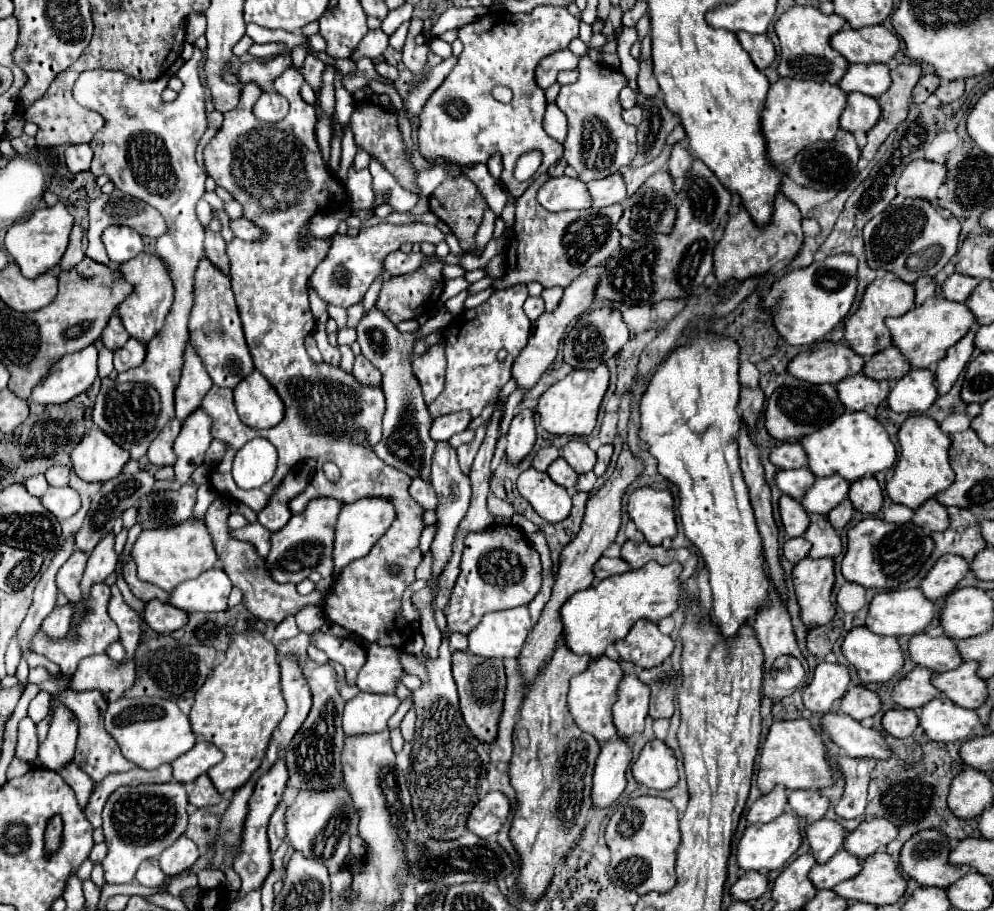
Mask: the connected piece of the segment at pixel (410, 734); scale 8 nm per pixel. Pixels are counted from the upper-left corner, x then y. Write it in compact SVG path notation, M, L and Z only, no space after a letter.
M411 708L406 715L404 716L401 724L400 730L401 734L405 741L411 742L414 738L415 733L415 721L416 721L416 713L413 708Z

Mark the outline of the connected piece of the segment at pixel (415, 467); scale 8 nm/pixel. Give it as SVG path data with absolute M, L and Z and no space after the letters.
M374 305L358 323L358 343L362 347L362 355L370 359L380 371L382 371L382 389L386 395L386 413L384 413L384 435L382 441L374 447L374 453L388 465L392 465L398 471L406 471L410 477L422 477L430 481L430 463L434 453L434 441L430 439L428 431L432 427L432 417L426 409L426 403L422 399L422 389L418 379L412 373L410 365L410 353L412 343L418 337L424 337L426 333L440 331L452 321L452 315L448 311L438 311L434 317L430 317L418 333L400 333L382 311Z

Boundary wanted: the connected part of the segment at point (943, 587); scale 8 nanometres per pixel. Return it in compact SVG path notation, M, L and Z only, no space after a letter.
M942 555L934 567L926 573L926 577L920 581L918 589L930 599L936 601L940 597L946 597L952 593L960 579L970 571L970 565L966 559L956 555Z

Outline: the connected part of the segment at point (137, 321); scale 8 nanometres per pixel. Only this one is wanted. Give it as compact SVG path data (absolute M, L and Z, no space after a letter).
M142 253L118 267L120 273L124 275L124 279L128 279L130 285L134 285L134 293L120 303L118 315L120 315L126 331L130 333L130 337L138 339L144 345L148 345L150 339L162 331L166 317L170 313L170 307L174 303L174 285L170 281L164 265L158 261L160 259L156 255Z

